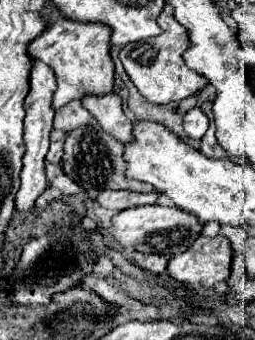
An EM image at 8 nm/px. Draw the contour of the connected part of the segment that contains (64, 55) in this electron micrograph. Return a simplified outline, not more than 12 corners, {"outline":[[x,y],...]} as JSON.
{"outline":[[56,16],[28,52],[54,110],[114,88],[110,26]]}

